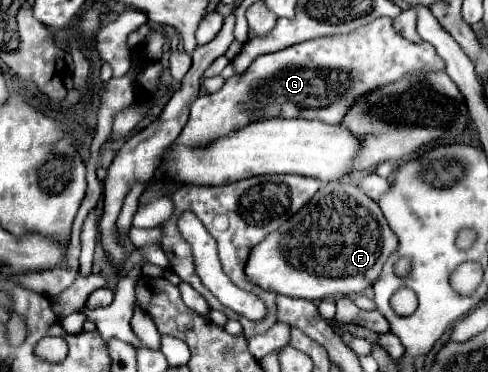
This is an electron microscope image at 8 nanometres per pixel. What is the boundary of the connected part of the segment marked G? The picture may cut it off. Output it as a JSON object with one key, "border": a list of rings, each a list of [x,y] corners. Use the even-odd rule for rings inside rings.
{"border":[[[380,18],[374,20],[372,24],[366,24],[364,28],[358,28],[356,32],[348,32],[346,36],[326,36],[318,40],[308,40],[280,52],[258,56],[246,72],[230,76],[218,92],[200,94],[198,100],[192,102],[190,120],[184,126],[182,134],[176,138],[176,144],[186,148],[202,148],[218,138],[230,136],[232,132],[252,122],[268,118],[306,118],[306,120],[322,120],[328,124],[340,124],[350,106],[358,98],[372,92],[372,88],[382,88],[384,84],[392,84],[410,72],[428,72],[428,70],[430,72],[444,70],[444,60],[436,56],[434,48],[428,42],[414,44],[410,40],[404,40],[404,36],[400,36],[394,30],[390,18]]]}

